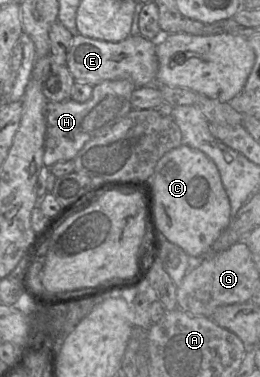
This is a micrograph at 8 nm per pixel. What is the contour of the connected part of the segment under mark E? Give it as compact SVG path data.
M77 34L73 37L67 67L76 81L97 85L105 80L129 80L136 87L156 83L158 58L156 41L142 35L130 35L119 42L99 40Z

